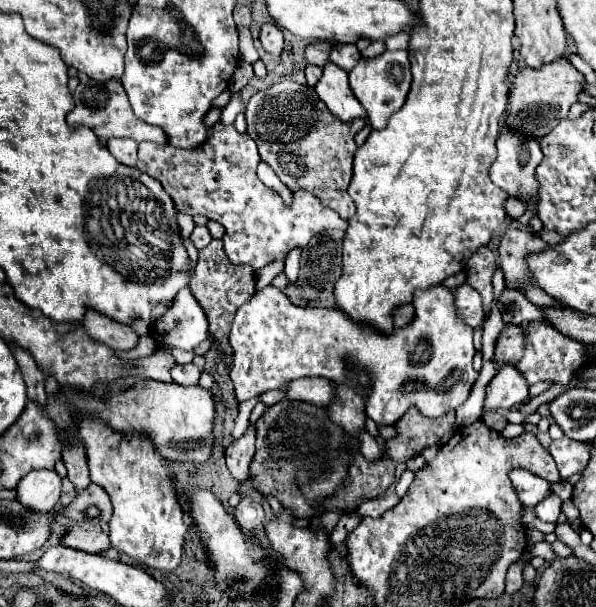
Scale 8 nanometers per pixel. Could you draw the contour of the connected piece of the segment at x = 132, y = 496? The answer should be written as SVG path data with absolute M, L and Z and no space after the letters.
M84 419L78 425L88 455L90 479L106 489L114 505L110 545L148 567L174 571L180 565L188 525L184 523L182 507L172 491L172 479L164 469L164 459L152 449L152 443L146 441L146 437L116 433L100 419Z

